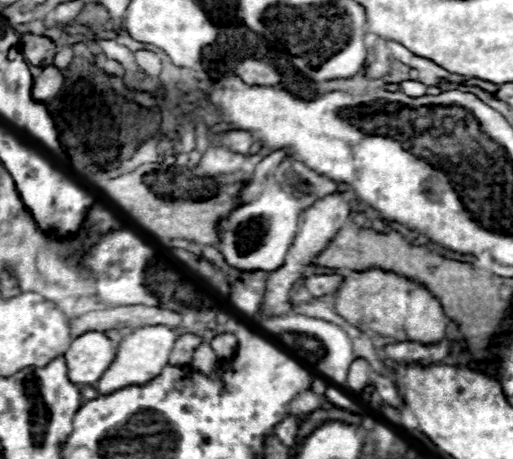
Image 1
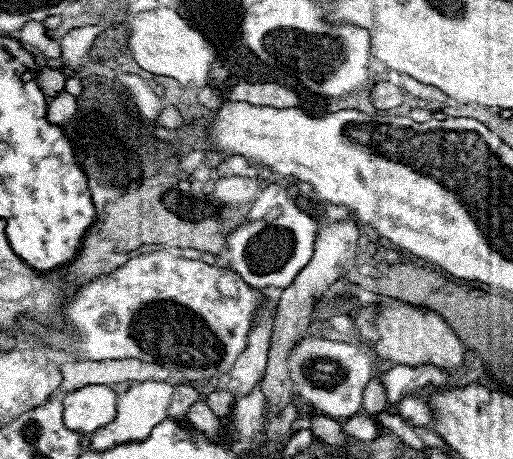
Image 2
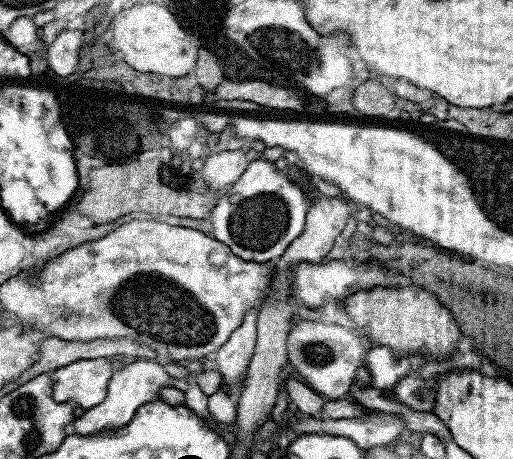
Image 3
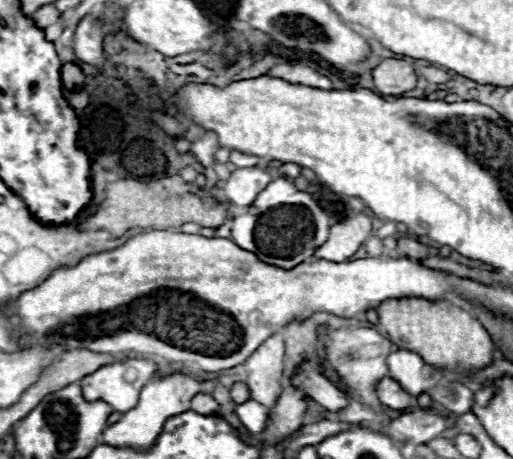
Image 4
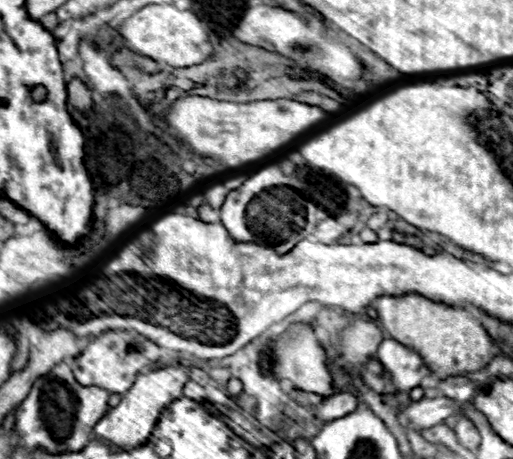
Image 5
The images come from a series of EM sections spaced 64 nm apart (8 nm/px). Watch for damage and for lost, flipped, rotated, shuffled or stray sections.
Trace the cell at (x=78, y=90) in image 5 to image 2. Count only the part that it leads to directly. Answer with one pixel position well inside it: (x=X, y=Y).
(x=51, y=81)

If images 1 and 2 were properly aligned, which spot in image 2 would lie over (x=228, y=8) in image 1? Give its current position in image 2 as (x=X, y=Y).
(x=235, y=35)

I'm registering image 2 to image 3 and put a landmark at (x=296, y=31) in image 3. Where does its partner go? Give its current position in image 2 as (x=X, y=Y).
(x=305, y=32)

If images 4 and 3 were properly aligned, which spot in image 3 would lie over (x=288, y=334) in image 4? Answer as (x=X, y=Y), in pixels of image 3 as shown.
(x=259, y=329)

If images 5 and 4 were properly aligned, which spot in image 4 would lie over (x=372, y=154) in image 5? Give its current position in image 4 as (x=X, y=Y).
(x=381, y=173)

